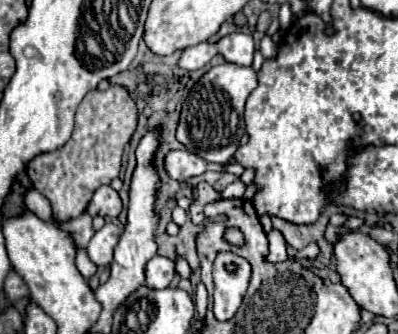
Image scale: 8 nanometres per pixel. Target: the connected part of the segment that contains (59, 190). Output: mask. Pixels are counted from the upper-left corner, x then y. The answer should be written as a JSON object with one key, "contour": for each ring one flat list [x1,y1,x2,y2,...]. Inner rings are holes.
{"contour":[[110,85,106,91,90,91,82,103,78,105,78,111,76,111,76,125,74,125,74,133,72,137,68,139,68,143,56,151,50,151,50,153,42,153,42,155,36,155,28,165,26,165,26,173,34,185,36,191,40,191,50,203,52,203,52,209,54,209,54,215,60,219,60,221,68,221,68,219,74,219,78,215,82,215,86,211,86,205,92,197,92,193,100,187,100,185,106,185,110,183,112,179,118,177,120,173,120,157,122,157,122,151,124,151,124,145,130,141,134,129,136,129,136,123,138,123,138,113,136,113,136,105,132,101,132,97,128,95,128,91,120,85]]}

